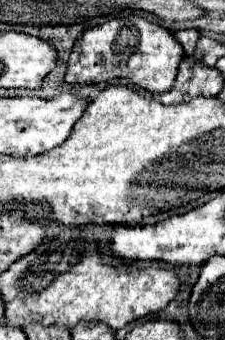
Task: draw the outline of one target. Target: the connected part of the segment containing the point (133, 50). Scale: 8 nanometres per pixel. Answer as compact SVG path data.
M115 17L99 27L87 29L73 45L65 81L67 83L101 83L129 77L131 83L151 91L163 93L173 87L177 67L183 61L185 53L175 35L143 17Z

